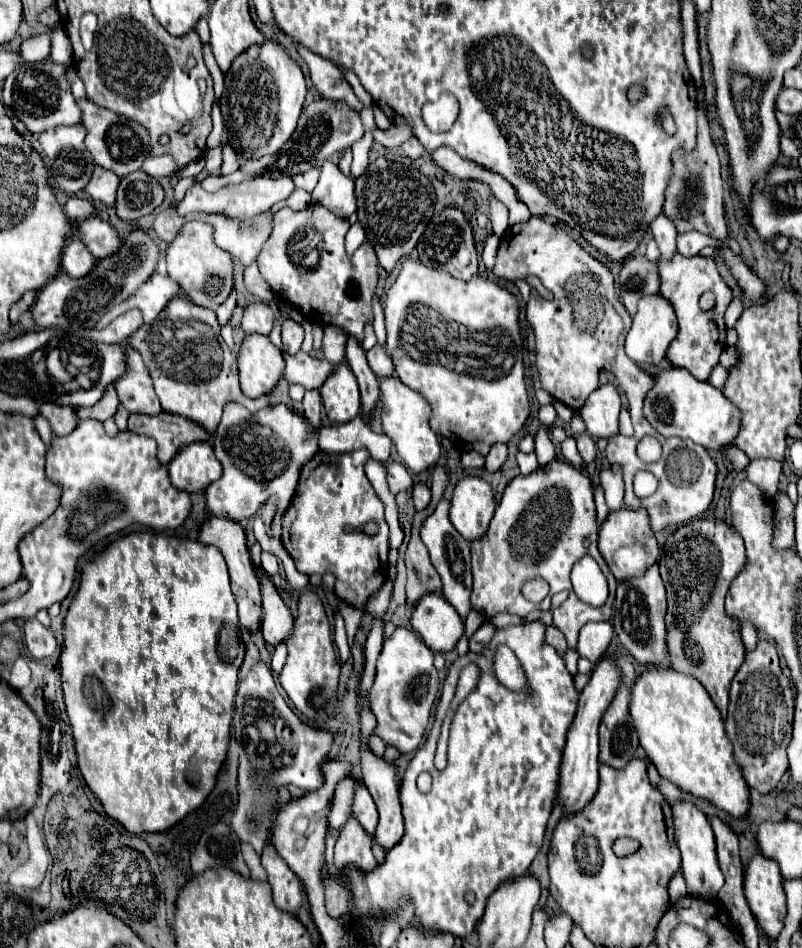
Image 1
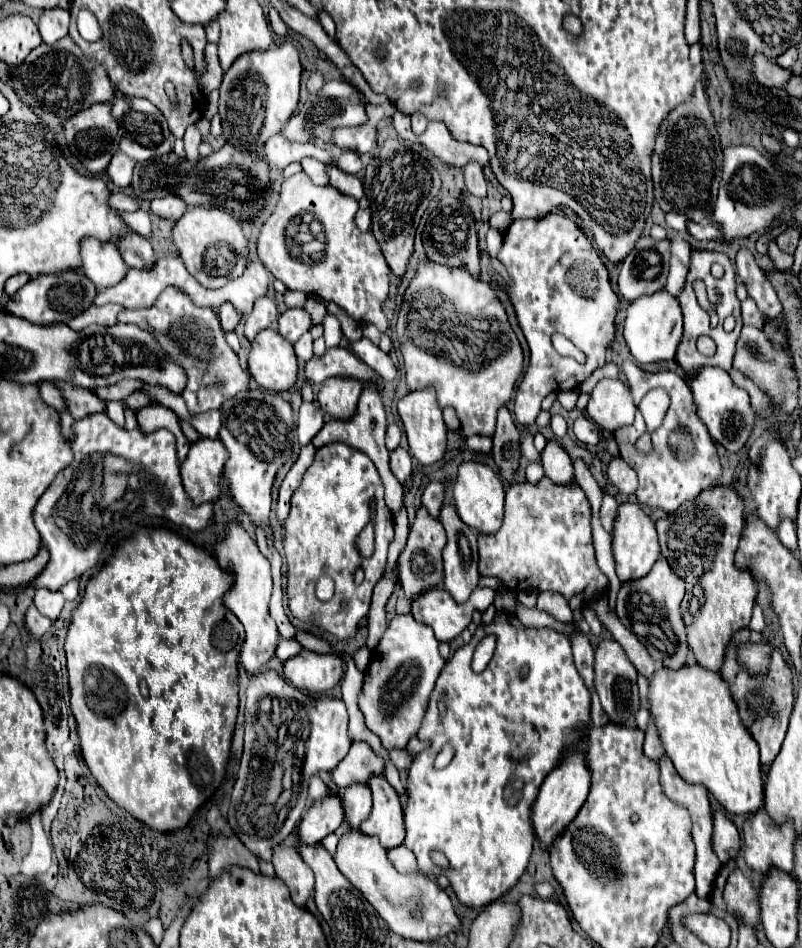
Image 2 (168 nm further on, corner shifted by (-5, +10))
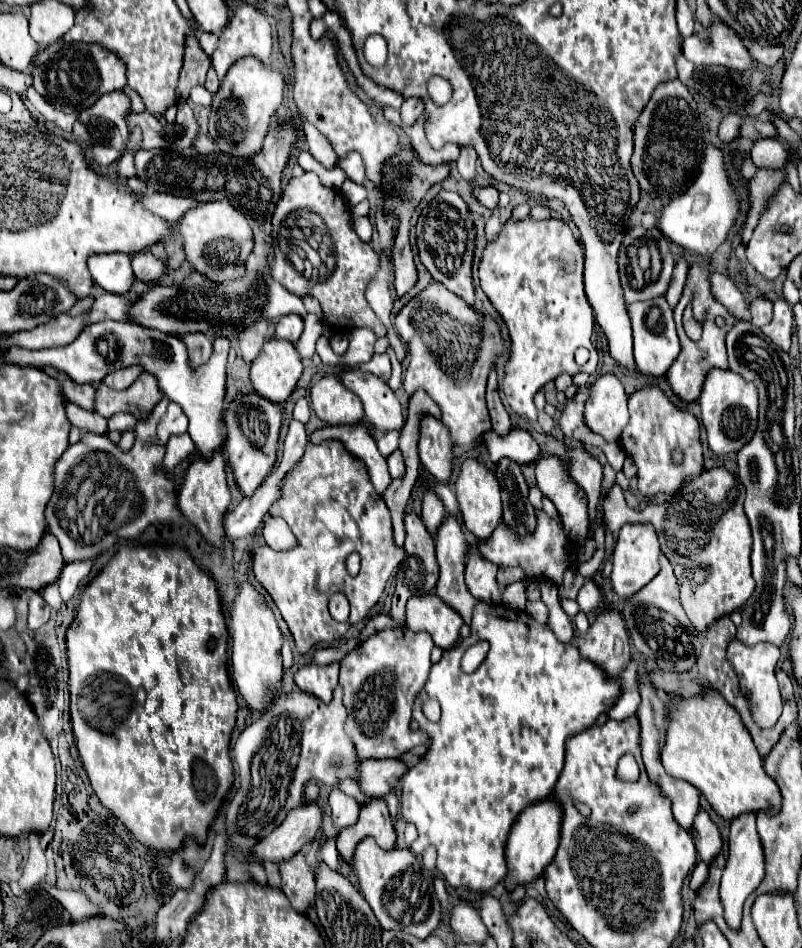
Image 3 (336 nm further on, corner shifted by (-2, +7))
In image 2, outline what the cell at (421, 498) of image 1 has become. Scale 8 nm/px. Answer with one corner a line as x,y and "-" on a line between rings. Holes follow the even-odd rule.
440,481
428,483
428,487
422,493
422,505
428,509
428,513
432,517
438,517
442,501
444,501
444,487
442,487
442,483

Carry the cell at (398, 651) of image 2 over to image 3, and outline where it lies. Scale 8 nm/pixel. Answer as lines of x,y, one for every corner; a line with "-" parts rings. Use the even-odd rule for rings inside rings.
387,628
369,636
341,660
339,682
347,708
345,730
355,742
359,760
399,758
411,748
425,744
425,732
411,730
411,708
415,696
427,682
433,646
427,632

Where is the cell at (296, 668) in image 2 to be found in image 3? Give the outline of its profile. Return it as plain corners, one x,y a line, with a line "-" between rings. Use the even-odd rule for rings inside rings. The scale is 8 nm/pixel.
307,664
297,670
295,684
303,692
329,704
333,698
333,688
337,686
337,676
339,676
339,664
329,664
329,666

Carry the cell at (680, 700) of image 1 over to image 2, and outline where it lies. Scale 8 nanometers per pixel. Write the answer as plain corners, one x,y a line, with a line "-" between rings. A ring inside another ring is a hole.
684,665
674,671
658,669
650,677
648,703
662,747
682,779
704,785
730,813
754,813
762,807
764,783
758,743
742,727
730,689
720,675
700,665

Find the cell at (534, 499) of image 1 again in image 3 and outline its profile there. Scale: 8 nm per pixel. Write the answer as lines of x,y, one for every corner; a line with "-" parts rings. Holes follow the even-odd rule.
539,510
537,512
537,528
531,536
519,538
501,522
487,540
479,542
477,548
483,558
487,558
489,562
493,562
497,566
521,566
521,568
525,568
529,578
535,578
535,580
547,578
555,584
561,584
563,574
569,568
569,564
565,562
565,542
567,542
567,536
563,532
561,520
551,518
543,510

